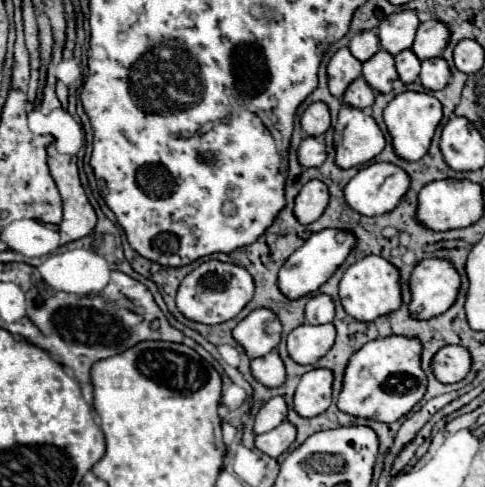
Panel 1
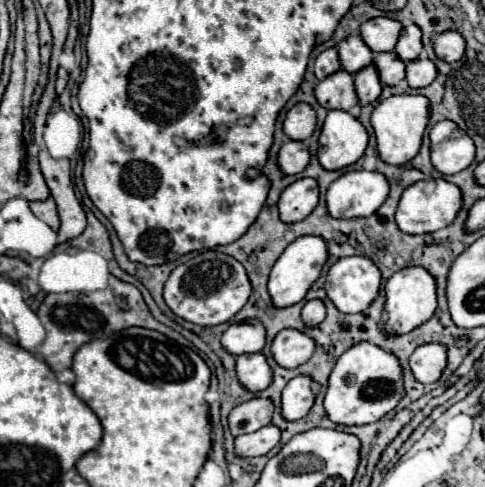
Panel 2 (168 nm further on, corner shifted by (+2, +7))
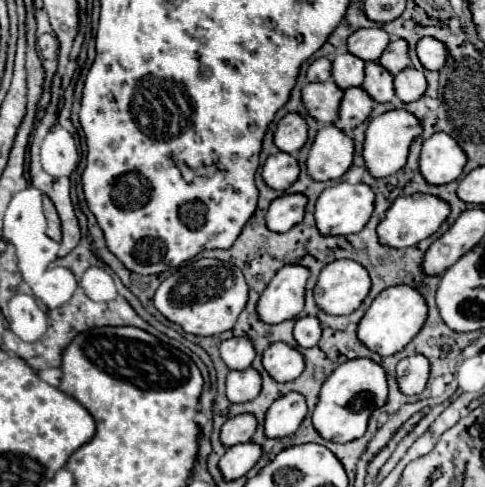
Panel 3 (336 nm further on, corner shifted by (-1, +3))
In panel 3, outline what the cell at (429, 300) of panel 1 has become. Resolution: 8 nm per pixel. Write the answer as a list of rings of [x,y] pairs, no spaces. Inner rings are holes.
[[[393,285],[375,297],[375,301],[371,303],[365,317],[359,323],[357,335],[369,349],[377,351],[379,355],[393,355],[405,349],[405,345],[421,331],[425,321],[427,321],[425,297],[411,285]]]

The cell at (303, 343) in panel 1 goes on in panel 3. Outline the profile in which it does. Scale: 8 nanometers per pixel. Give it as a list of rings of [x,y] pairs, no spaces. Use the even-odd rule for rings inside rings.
[[[279,341],[269,345],[269,349],[263,353],[263,367],[275,381],[285,383],[297,379],[303,373],[305,359],[297,349]]]

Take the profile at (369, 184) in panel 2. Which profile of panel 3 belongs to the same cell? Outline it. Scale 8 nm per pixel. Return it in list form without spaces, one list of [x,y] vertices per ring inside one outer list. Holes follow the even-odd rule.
[[[343,181],[321,193],[321,197],[317,199],[317,205],[315,205],[315,221],[317,221],[317,227],[321,229],[321,233],[325,233],[325,235],[359,233],[371,219],[373,209],[375,209],[375,193],[369,185],[365,185],[365,183],[351,185],[351,183]]]

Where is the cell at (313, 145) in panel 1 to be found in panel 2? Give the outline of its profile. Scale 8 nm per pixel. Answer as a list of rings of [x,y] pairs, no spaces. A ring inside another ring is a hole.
[[[286,141],[276,157],[278,169],[282,169],[282,173],[286,175],[298,175],[302,173],[302,169],[308,165],[310,161],[310,153],[304,147],[304,143],[300,141]]]

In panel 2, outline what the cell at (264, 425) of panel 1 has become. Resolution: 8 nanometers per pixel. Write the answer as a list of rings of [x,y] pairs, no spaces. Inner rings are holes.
[[[250,399],[234,407],[228,415],[228,427],[234,437],[242,433],[258,431],[264,425],[270,425],[274,413],[274,405],[268,399]]]

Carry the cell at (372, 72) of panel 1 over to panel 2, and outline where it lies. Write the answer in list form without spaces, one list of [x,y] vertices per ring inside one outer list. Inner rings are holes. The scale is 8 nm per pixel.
[[[370,65],[370,67],[364,67],[362,71],[358,71],[354,75],[354,87],[356,87],[356,97],[358,97],[360,107],[376,101],[382,93],[382,83],[380,83],[376,67]]]

